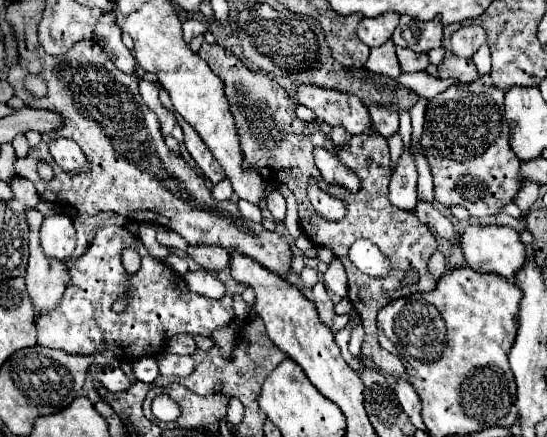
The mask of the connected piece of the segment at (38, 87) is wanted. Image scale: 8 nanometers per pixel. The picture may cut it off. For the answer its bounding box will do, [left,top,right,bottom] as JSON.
[25,77,45,97]

